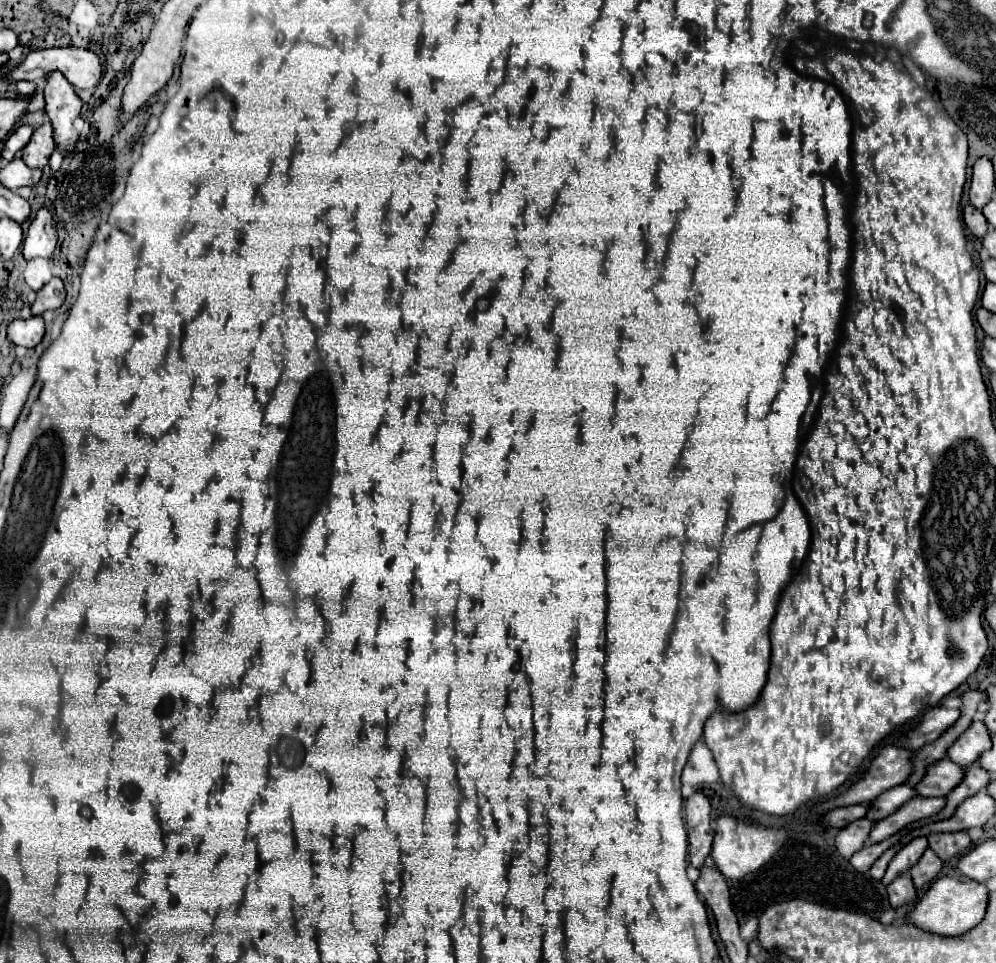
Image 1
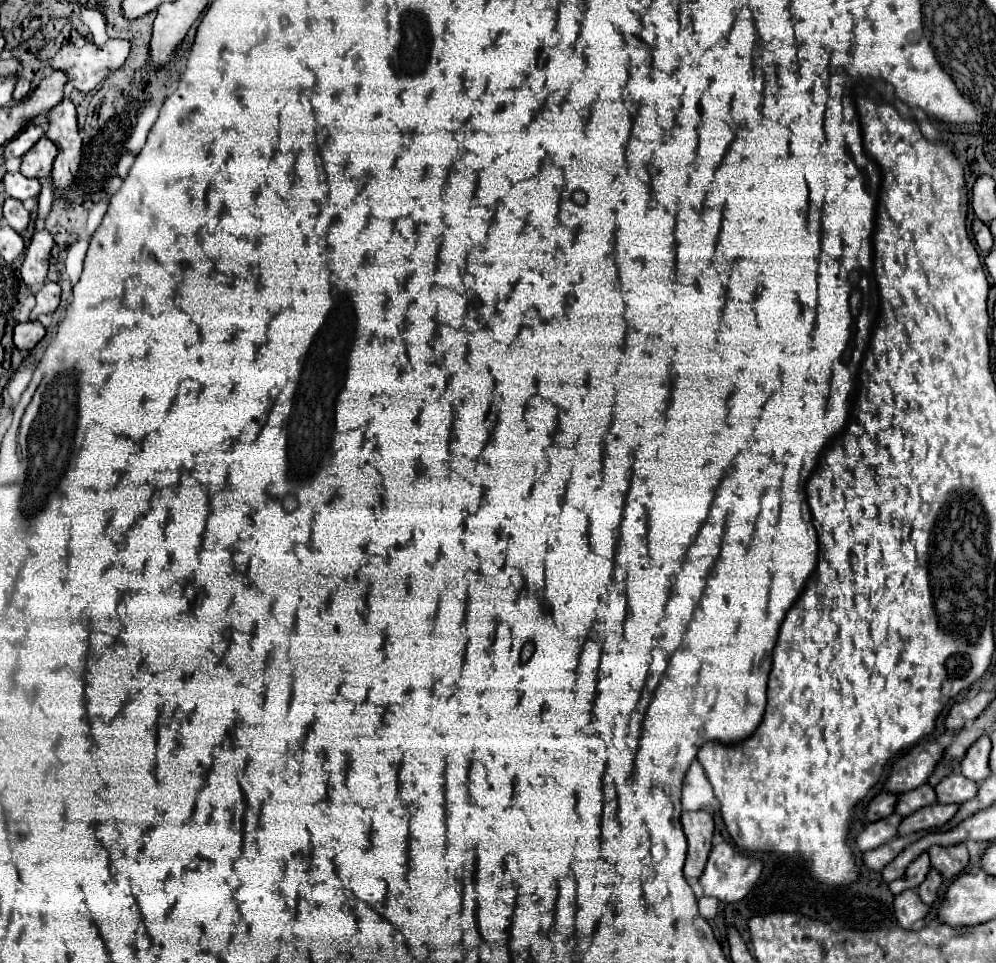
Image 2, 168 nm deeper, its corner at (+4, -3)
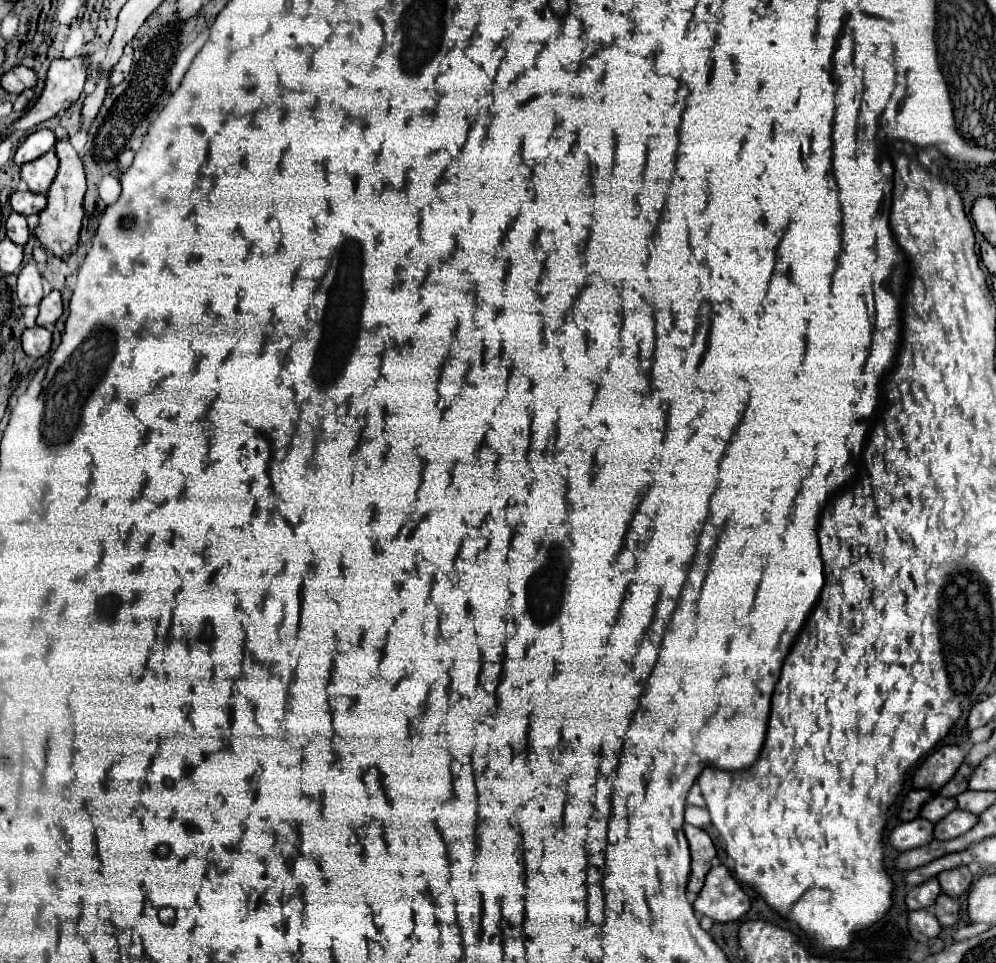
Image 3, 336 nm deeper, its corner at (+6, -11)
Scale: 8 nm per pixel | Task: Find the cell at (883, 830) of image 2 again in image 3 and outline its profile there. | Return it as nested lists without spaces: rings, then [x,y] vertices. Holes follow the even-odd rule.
[[[920,817],[908,823],[900,823],[894,827],[888,835],[888,847],[896,851],[906,851],[906,849],[916,849],[918,845],[926,845],[932,841],[932,823],[922,821]]]

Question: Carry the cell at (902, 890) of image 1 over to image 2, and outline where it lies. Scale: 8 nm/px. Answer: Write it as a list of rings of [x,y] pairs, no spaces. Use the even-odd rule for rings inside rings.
[[[908,889],[894,899],[894,911],[898,917],[898,923],[904,929],[912,929],[912,925],[928,915],[928,905],[924,905],[914,889]]]

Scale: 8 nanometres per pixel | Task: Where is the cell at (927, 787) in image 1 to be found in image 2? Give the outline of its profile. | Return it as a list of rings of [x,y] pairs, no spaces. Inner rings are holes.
[[[952,773],[946,779],[942,779],[940,785],[936,787],[938,803],[958,803],[960,805],[976,797],[976,789],[978,789],[978,783],[968,781],[962,773]]]

